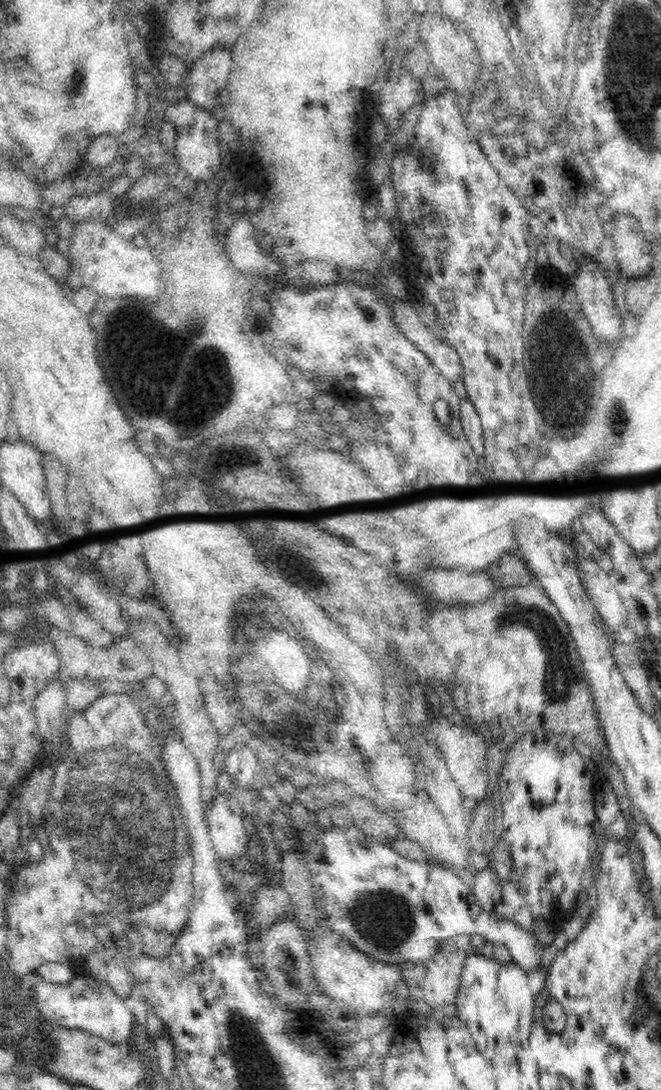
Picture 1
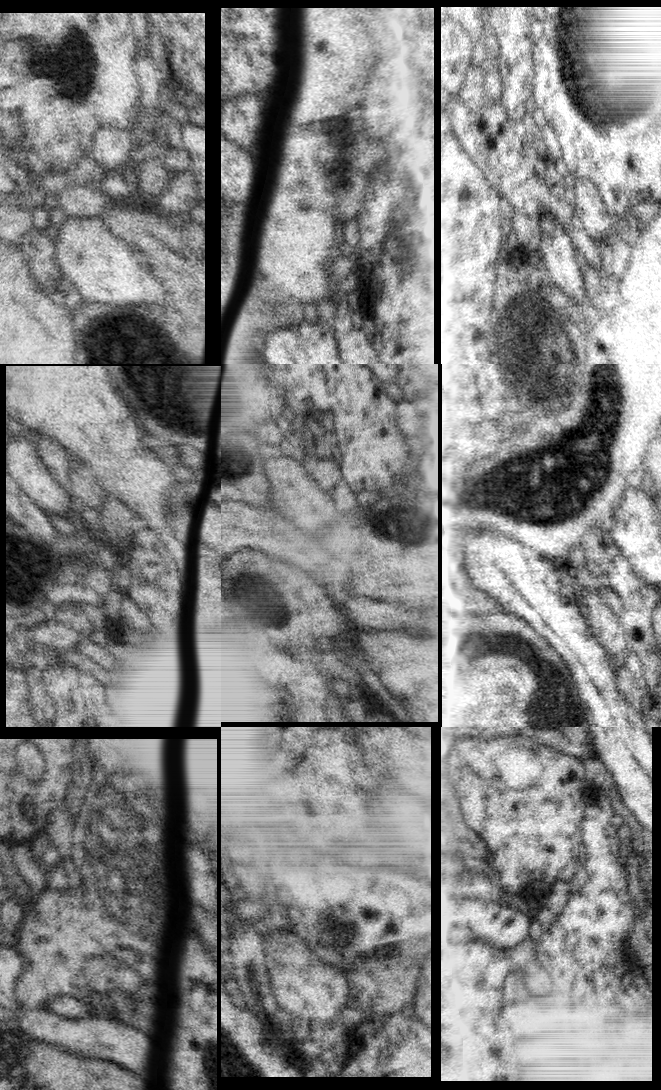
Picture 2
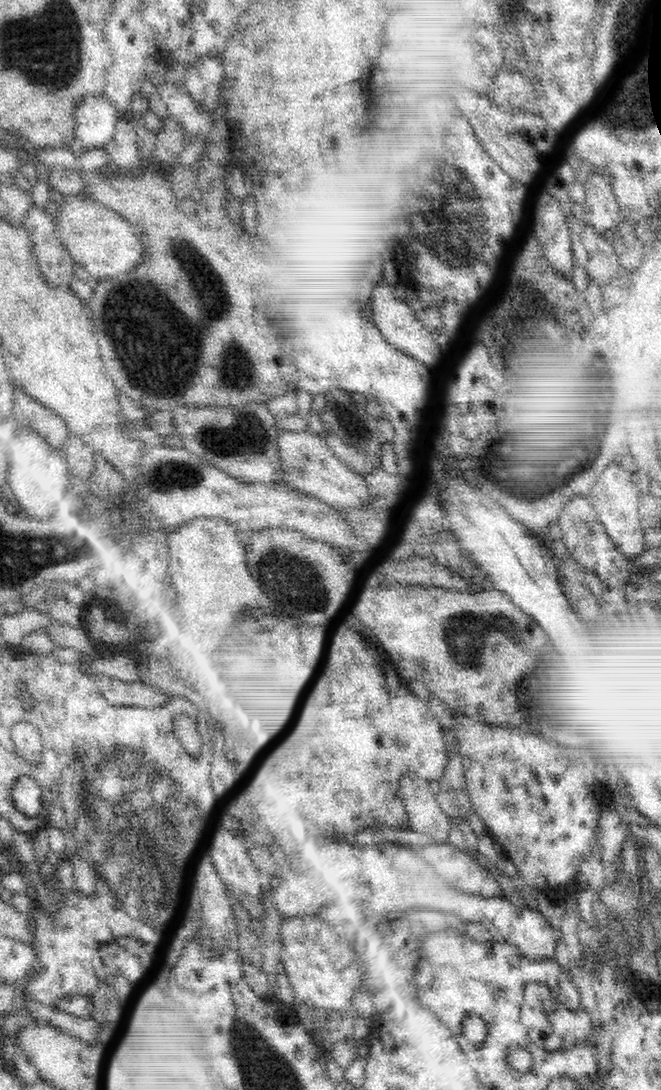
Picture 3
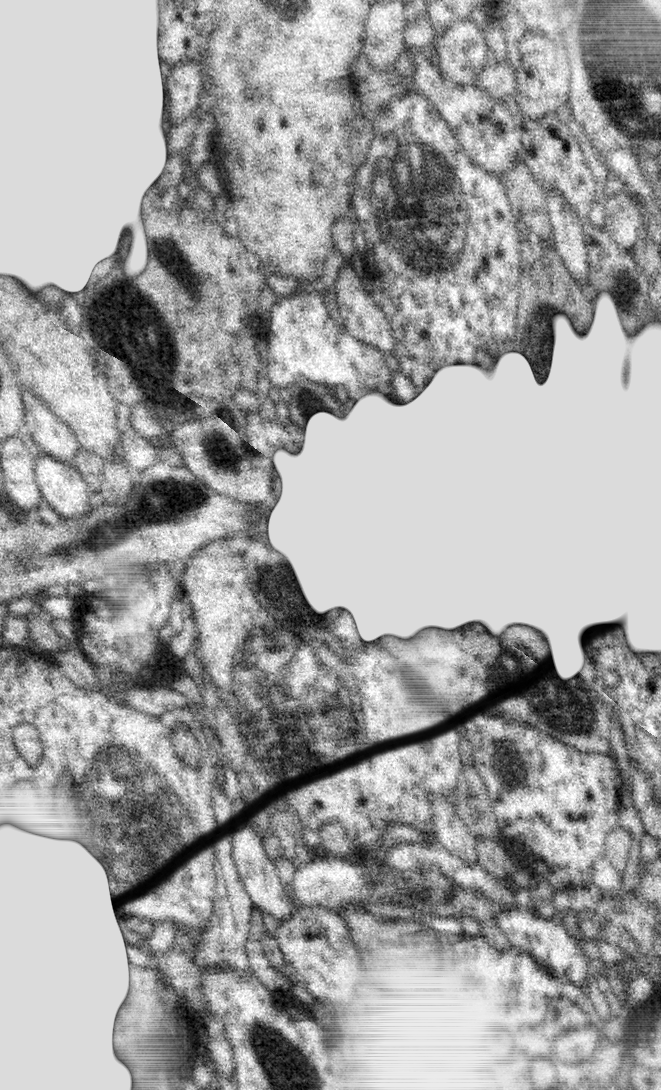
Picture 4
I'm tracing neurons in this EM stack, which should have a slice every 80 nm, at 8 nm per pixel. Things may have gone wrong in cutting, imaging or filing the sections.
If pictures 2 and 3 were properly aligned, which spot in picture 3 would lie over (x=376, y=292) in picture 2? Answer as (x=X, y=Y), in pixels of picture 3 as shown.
(x=421, y=267)

